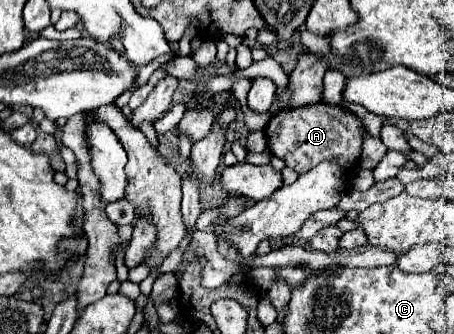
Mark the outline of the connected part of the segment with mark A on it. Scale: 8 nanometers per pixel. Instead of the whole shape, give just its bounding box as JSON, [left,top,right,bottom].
[265,104,363,174]

